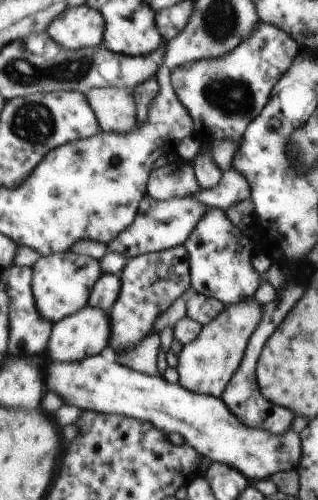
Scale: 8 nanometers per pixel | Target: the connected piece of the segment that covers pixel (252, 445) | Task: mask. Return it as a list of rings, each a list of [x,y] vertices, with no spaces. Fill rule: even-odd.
[[[100,353],[77,362],[58,362],[48,359],[48,369],[44,371],[44,389],[54,391],[56,395],[66,401],[66,405],[73,405],[83,411],[100,412],[106,414],[126,415],[140,421],[152,423],[156,429],[164,433],[178,433],[182,435],[185,443],[194,447],[199,455],[208,458],[211,462],[226,463],[235,470],[240,471],[248,481],[254,482],[269,479],[275,473],[295,470],[302,459],[302,441],[300,434],[288,429],[284,435],[274,435],[264,429],[254,429],[244,425],[232,415],[232,411],[226,407],[221,398],[201,393],[192,393],[178,382],[169,383],[163,376],[140,373],[129,367],[120,365],[115,359],[106,353]]]

